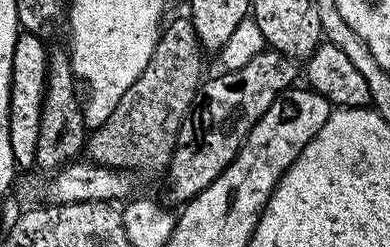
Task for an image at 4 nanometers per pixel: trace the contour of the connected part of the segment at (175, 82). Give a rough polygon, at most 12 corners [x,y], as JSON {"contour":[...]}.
{"contour":[[191,18],[89,134],[102,167],[167,172],[206,75]]}

